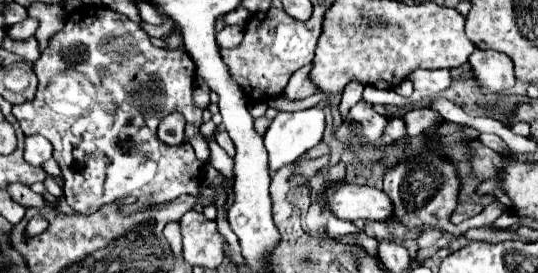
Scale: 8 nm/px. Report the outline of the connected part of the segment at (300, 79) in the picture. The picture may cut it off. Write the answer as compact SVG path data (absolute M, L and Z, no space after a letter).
M307 64L307 66L299 68L299 70L291 76L289 86L285 88L285 96L289 96L289 98L307 98L307 96L311 96L311 94L317 92L315 82L309 78L311 68L313 68L313 66Z

